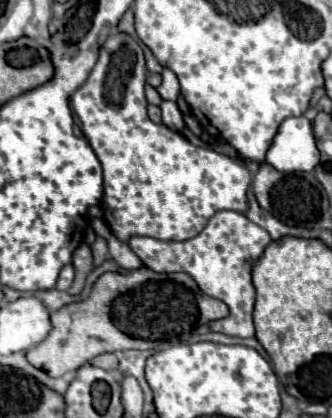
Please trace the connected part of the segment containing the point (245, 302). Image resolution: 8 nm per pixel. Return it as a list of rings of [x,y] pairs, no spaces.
[[[218,211],[206,227],[188,241],[160,241],[154,237],[142,237],[134,235],[128,239],[130,249],[140,257],[140,261],[154,269],[156,273],[172,273],[172,271],[184,271],[202,289],[202,293],[220,299],[228,305],[230,315],[218,321],[210,321],[208,329],[216,333],[224,333],[230,337],[252,337],[254,325],[252,325],[252,309],[254,309],[254,285],[250,279],[252,263],[260,259],[262,251],[270,243],[270,235],[254,225],[246,215],[236,211]]]

